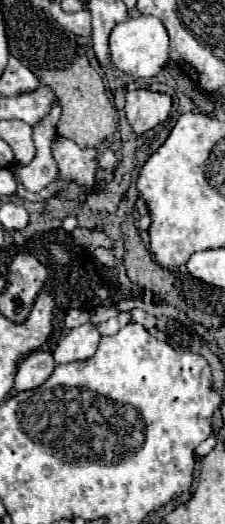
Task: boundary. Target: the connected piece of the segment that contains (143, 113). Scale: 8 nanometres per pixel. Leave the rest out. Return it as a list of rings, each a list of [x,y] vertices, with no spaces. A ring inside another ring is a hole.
[[[151,90],[125,92],[125,116],[137,136],[143,136],[147,130],[165,122],[171,112],[171,106],[173,98],[169,94]]]

